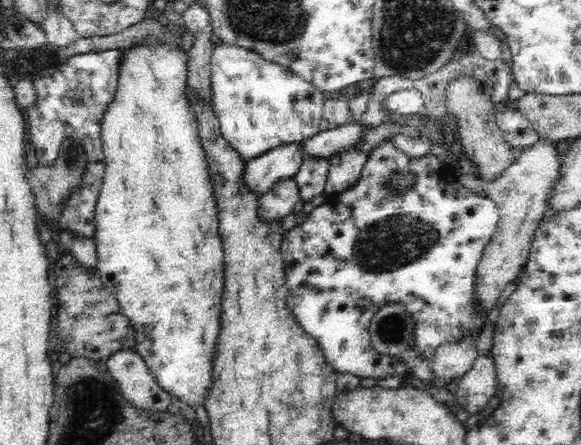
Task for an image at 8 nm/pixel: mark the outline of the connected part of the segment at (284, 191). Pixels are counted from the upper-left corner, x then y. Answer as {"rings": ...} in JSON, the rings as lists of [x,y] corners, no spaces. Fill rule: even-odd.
{"rings":[[[293,178],[278,181],[258,199],[257,213],[261,221],[281,221],[301,200],[298,183]]]}

